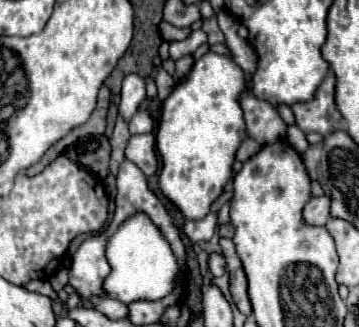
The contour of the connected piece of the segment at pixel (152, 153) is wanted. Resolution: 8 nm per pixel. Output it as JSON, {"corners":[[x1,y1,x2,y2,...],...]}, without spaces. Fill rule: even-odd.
{"corners":[[153,134,131,136,125,156,127,156,127,160,135,162,143,170,145,176,153,176,159,170,159,156,155,150,155,136]]}

